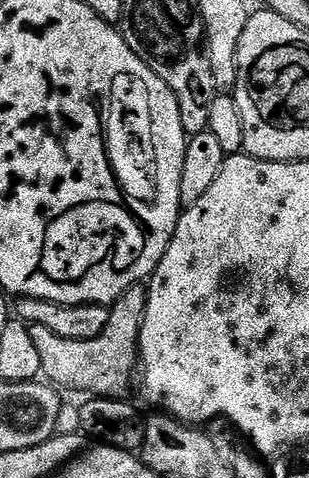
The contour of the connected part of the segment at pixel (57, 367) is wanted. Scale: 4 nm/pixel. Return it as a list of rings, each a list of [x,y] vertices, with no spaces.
[[[141,284],[133,286],[113,303],[107,326],[93,339],[64,338],[57,336],[49,328],[30,325],[31,340],[39,352],[41,374],[62,391],[82,390],[85,396],[98,398],[121,398],[128,395],[125,393],[133,378],[135,382],[135,371],[139,366],[141,321],[146,304],[146,287]]]

